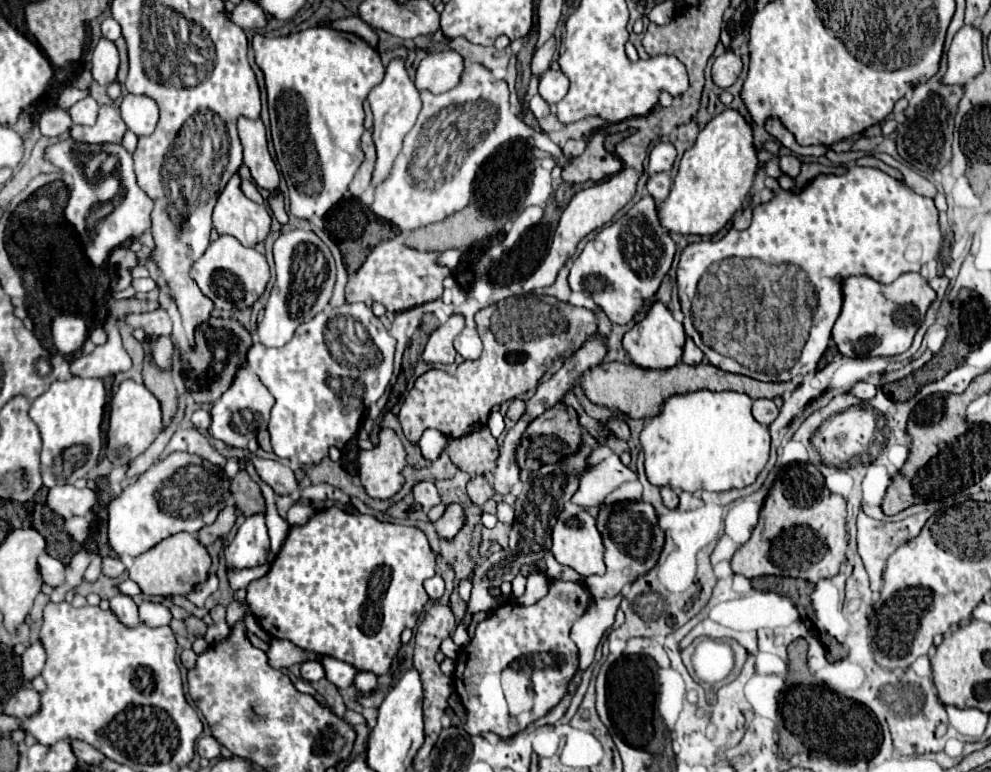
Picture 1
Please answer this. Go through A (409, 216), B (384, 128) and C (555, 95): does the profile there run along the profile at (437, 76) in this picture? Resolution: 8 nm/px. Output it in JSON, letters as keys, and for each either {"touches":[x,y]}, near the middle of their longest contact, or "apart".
{"A":{"touches":[448,89]},"B":{"touches":[415,86]},"C":"apart"}

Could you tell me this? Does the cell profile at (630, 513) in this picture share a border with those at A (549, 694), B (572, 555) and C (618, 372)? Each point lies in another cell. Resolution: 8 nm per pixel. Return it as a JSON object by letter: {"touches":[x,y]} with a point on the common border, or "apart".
{"A":{"touches":[587,588]},"B":{"touches":[604,551]},"C":"apart"}

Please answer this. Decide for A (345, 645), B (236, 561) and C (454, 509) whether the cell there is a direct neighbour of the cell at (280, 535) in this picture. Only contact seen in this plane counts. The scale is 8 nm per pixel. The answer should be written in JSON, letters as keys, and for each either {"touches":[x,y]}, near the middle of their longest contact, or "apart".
{"A":{"touches":[284,541]},"B":{"touches":[267,530]},"C":"apart"}

